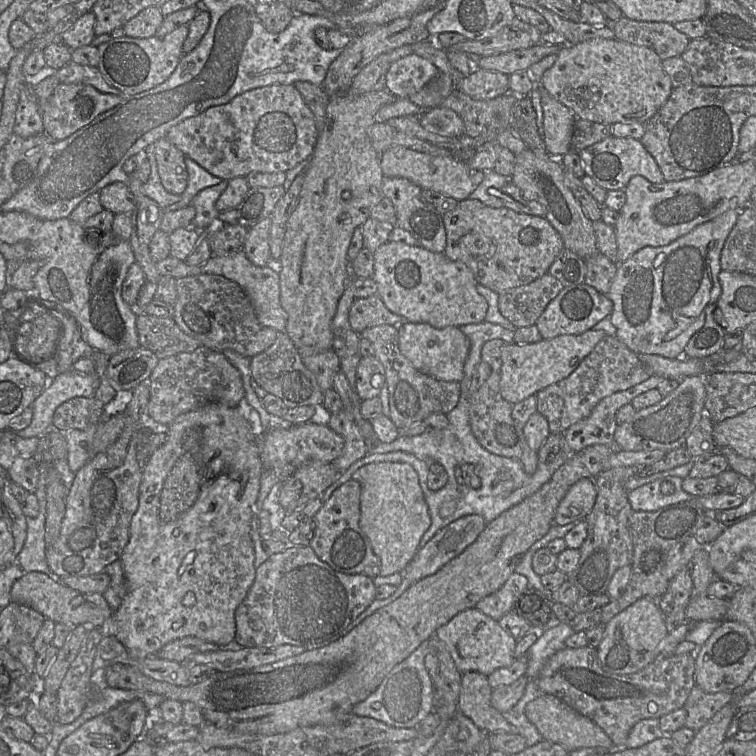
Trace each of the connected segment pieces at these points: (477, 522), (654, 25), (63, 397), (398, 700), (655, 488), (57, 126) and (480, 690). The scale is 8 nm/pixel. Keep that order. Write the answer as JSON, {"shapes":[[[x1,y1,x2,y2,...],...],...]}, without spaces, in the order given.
{"shapes":[[[478,514,462,516,441,528,402,571,411,583,433,575,471,545,487,526]],[[623,16,610,26,616,39,648,47,662,60,680,57,691,40,667,22,636,21]],[[71,369,61,373,52,379,52,383,46,388,33,403,34,417,31,424,21,431,16,431,23,438,44,437,53,427,53,415,58,406,74,397,94,397,97,387,93,376]],[[424,642,396,665,371,695,356,704,352,713,374,718,396,728,417,728,433,712,434,707,434,686,424,663,426,654,427,643]],[[667,477,627,492,633,511,657,511,692,500,694,497,682,488,683,480,680,477]],[[60,83,52,96,41,105,45,132,52,139,62,141,89,125,102,113,117,106,121,100,121,97,101,92,91,85]],[[464,672,458,698,458,711,472,720,482,731,518,733,491,702,492,688,486,675]]]}

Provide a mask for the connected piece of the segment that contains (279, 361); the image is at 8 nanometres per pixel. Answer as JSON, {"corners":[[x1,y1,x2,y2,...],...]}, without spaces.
{"corners":[[279,331,270,347,250,358,250,369,252,378,267,392,281,398,289,408,324,403,324,393,316,376,306,367,299,349,285,331]]}

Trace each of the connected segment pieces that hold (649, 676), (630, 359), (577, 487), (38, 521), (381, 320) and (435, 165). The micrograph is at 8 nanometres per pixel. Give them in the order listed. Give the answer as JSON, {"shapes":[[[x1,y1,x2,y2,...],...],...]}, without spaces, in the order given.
{"shapes":[[[564,648,551,656,537,677,539,688,553,695,571,708,591,719,612,740,616,748,624,748,633,726,644,719,659,719,675,710,683,708,695,684,695,655,682,653,657,659,638,672,628,675,617,675,606,671,598,659,595,648]],[[605,336,568,377,535,394,537,412,547,419,551,434,562,434,573,424,588,417,602,399,645,381,651,374,637,354,617,337]],[[582,478,574,483,559,503,554,524,566,525,584,519,593,509,597,487,593,478]],[[40,513,35,518,27,518,27,538,17,556,17,563,25,572,52,573,46,560,45,524,45,513]],[[378,295,354,300,349,310,349,322,357,333,381,325,396,327,409,322,405,317,389,310]],[[393,146,379,155,383,175,406,178,421,189,429,189,458,201,468,199,484,179,484,171,470,167,467,161,452,156,431,155,402,146]]]}

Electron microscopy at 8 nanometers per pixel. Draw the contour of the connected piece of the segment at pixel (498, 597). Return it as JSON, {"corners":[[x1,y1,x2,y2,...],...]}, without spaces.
{"corners":[[514,572,499,590,481,599,475,608,494,620,499,620,513,611,515,600,529,587,528,578]]}

